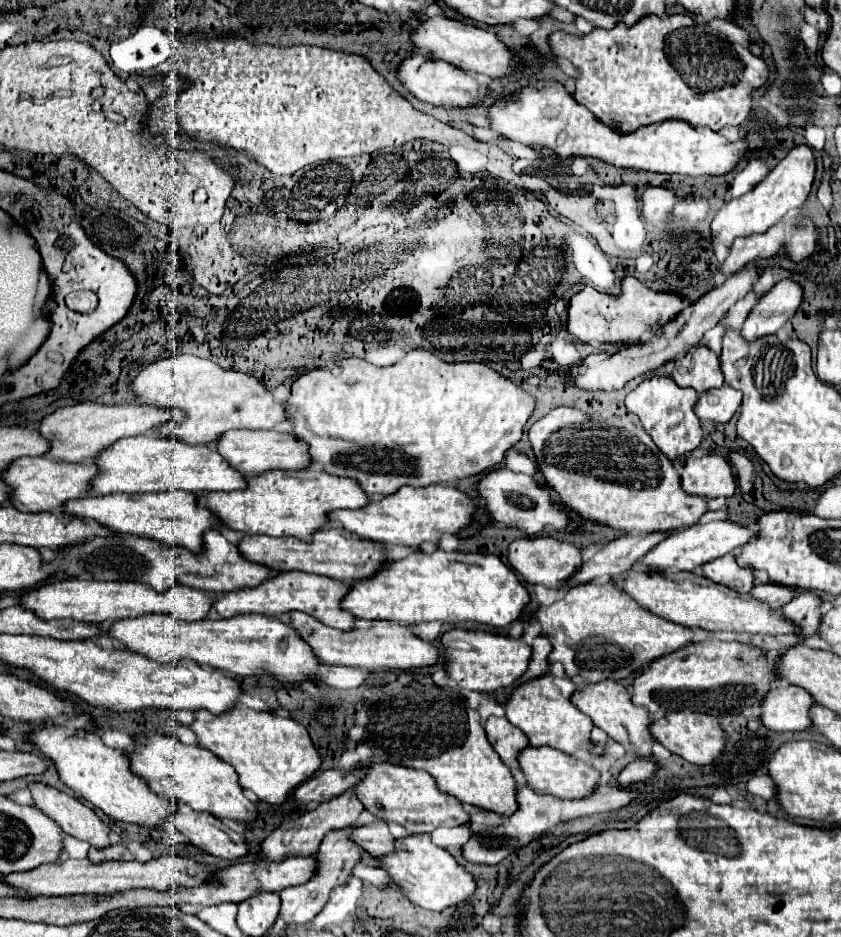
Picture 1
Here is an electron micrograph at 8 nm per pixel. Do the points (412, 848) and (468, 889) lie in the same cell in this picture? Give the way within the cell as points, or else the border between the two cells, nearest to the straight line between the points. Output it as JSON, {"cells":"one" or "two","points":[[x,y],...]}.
{"cells":"one","points":[[413,846],[427,860],[436,870]]}

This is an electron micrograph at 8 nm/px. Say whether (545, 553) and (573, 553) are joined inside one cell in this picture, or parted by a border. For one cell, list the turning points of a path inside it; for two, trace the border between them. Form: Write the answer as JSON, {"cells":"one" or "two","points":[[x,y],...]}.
{"cells":"one","points":[[552,560]]}

